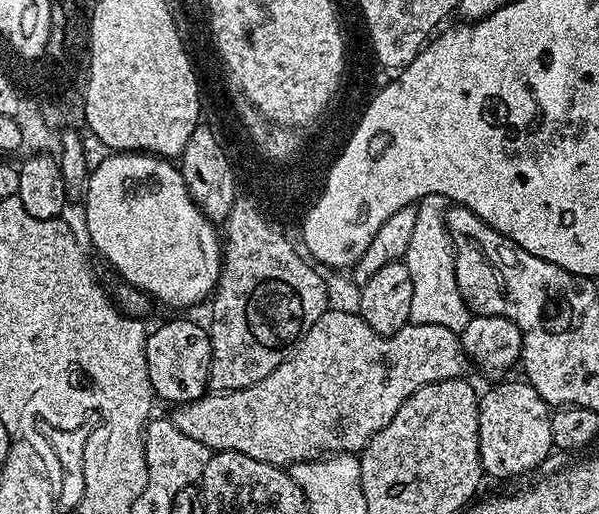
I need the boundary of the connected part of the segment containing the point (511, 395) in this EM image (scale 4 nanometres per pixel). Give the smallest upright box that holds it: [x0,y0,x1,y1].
[479,381,555,479]

